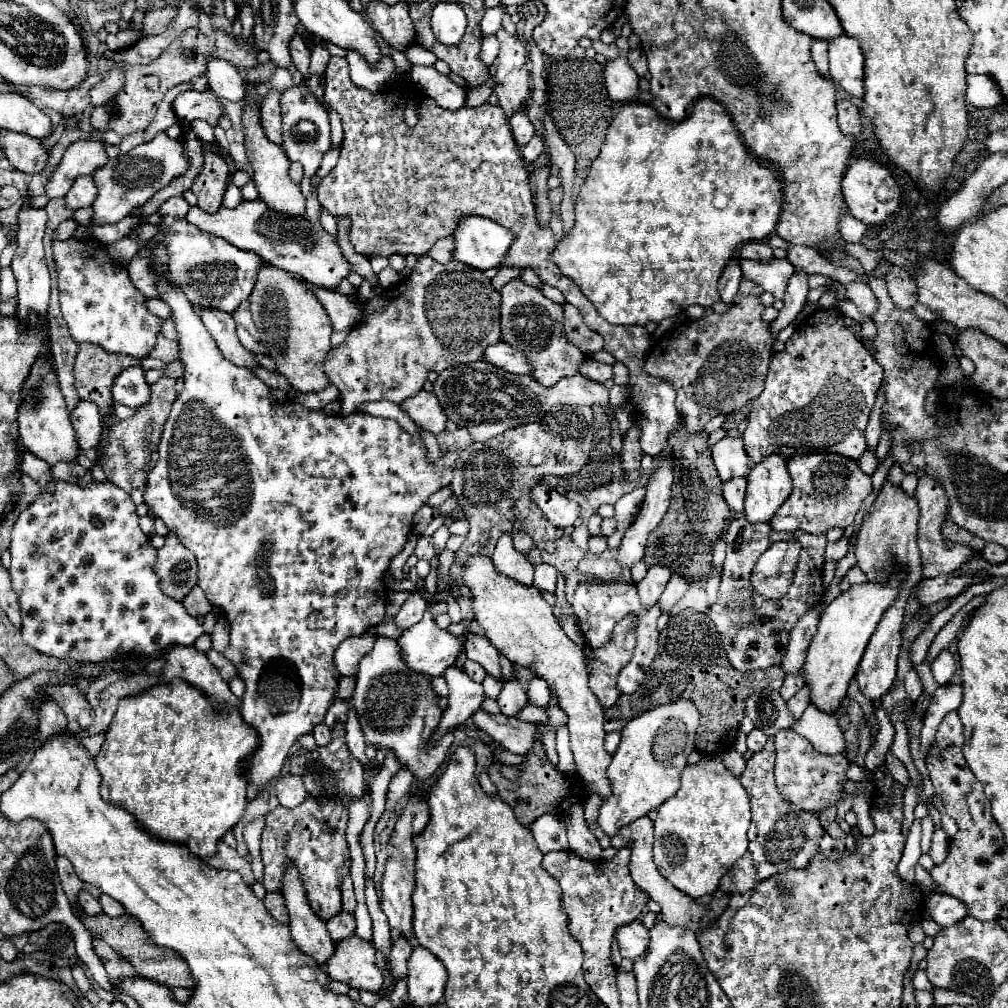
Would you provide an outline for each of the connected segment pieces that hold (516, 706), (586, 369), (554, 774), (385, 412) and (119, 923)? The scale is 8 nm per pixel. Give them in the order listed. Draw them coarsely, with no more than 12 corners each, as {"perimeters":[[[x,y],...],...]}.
{"perimeters":[[[504,681],[498,697],[500,713],[516,717],[528,697],[522,683]],[[584,361],[580,373],[592,381],[612,379],[612,367],[600,361]],[[542,741],[502,777],[490,765],[498,797],[530,827],[544,813],[564,815],[586,793],[576,775],[550,765]],[[378,401],[362,405],[358,413],[368,413],[384,419],[394,419],[408,433],[420,429],[402,413],[400,405]],[[82,917],[144,979],[194,987],[190,967],[136,917]]]}

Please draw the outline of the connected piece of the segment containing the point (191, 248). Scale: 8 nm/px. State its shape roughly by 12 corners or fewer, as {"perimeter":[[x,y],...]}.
{"perimeter":[[158,209],[164,277],[194,307],[234,313],[262,259]]}

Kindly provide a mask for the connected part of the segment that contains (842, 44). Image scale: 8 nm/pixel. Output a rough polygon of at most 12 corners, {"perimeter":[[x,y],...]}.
{"perimeter":[[858,39],[828,41],[830,77],[850,95],[864,93]]}

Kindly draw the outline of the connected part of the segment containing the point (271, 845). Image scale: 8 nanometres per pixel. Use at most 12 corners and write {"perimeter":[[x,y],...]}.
{"perimeter":[[346,805],[276,807],[262,831],[264,887],[300,871],[312,911],[342,911]]}

